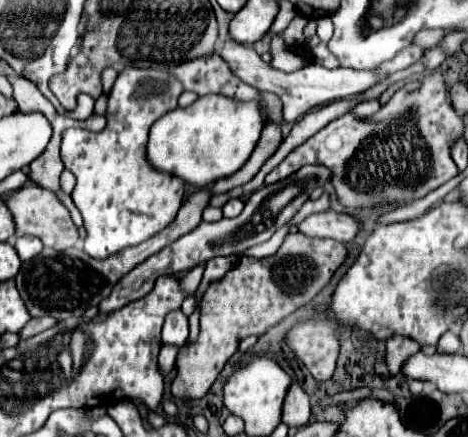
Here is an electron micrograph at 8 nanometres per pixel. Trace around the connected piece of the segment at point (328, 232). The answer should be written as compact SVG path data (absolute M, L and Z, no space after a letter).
M327 210L321 214L311 214L307 220L303 220L299 224L299 232L311 238L333 238L343 244L349 244L359 232L359 220L349 214Z

